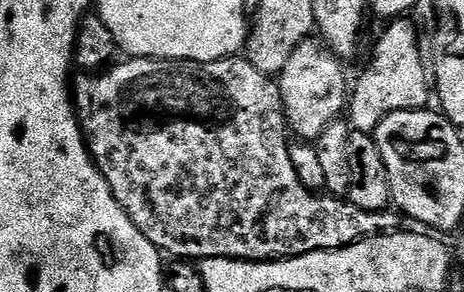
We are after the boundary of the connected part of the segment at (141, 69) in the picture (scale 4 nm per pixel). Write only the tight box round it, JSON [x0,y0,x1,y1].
[71,56,398,262]

